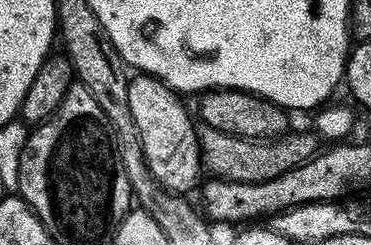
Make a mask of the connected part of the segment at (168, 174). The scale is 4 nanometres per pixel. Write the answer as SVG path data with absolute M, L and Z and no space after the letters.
M134 75L127 80L126 86L128 87L128 108L132 111L132 119L136 123L136 131L140 135L142 154L146 160L148 171L154 177L154 182L168 193L186 195L189 194L189 189L197 190L200 178L203 176L201 173L204 173L202 148L198 145L198 129L195 118L192 113L192 118L190 118L190 113L186 110L185 103L182 102L185 100L155 77Z

